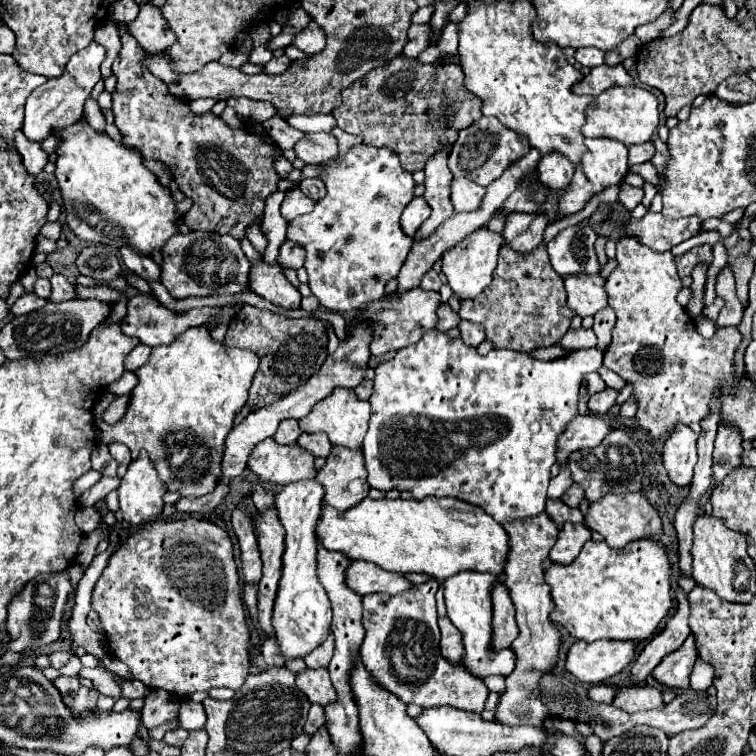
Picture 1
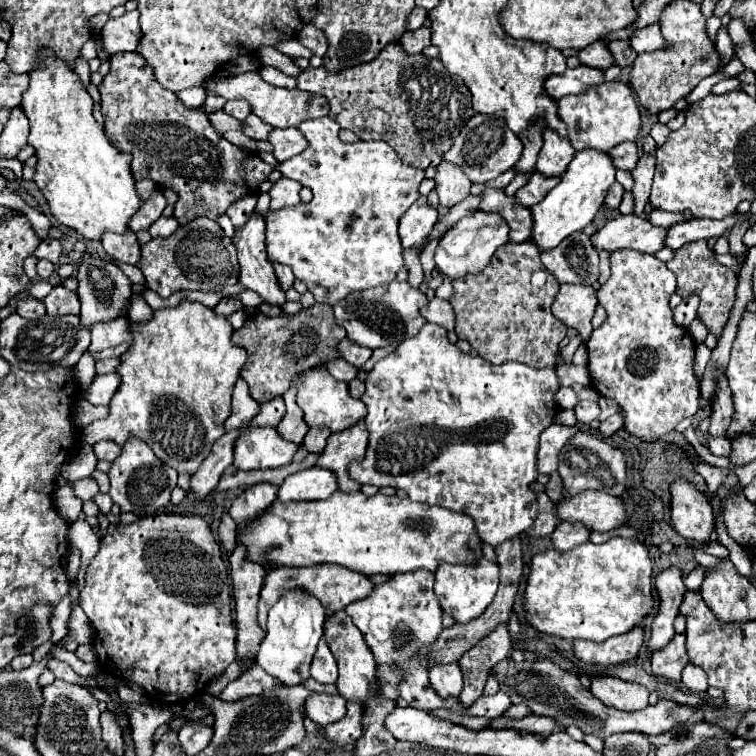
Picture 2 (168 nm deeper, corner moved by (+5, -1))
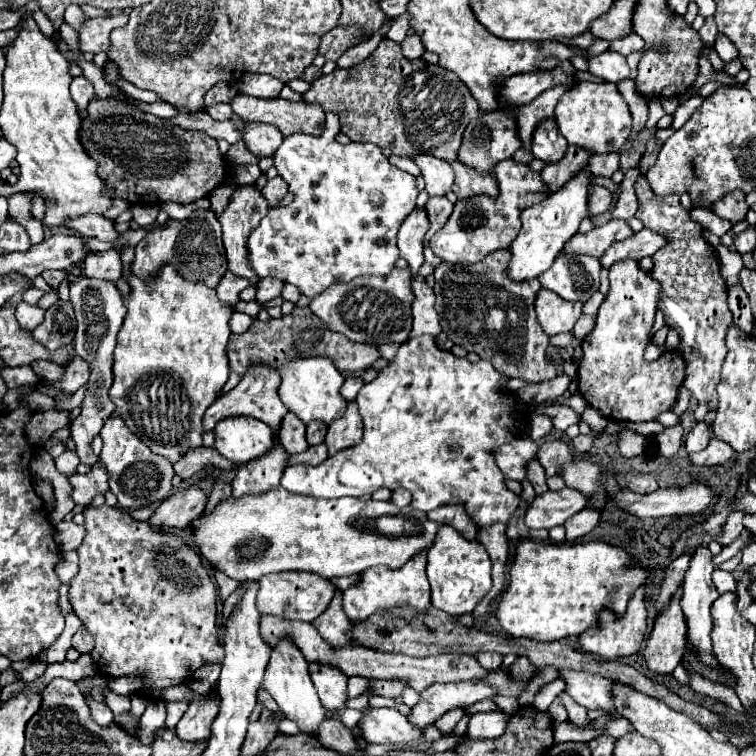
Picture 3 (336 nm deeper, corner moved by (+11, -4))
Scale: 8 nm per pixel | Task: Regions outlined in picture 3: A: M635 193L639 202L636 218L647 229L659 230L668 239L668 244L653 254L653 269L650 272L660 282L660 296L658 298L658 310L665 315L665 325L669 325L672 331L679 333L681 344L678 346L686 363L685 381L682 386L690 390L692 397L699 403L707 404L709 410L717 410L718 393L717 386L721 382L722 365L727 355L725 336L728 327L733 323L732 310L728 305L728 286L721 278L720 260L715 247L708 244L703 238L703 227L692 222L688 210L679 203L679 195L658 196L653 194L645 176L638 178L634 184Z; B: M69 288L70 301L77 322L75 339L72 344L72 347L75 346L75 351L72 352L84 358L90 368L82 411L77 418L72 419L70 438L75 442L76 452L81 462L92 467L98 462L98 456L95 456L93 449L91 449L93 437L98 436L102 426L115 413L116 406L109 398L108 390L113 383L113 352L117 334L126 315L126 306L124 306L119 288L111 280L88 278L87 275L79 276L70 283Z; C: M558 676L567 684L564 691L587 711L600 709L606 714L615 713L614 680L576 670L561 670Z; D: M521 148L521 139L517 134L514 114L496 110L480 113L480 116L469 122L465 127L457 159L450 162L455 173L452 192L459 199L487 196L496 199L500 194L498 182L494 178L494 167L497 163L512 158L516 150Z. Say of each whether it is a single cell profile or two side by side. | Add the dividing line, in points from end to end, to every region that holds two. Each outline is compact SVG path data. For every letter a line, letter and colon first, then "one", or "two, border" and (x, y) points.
A: one
B: one
C: one
D: two, border (456, 160), (461, 161), (481, 174), (493, 175)

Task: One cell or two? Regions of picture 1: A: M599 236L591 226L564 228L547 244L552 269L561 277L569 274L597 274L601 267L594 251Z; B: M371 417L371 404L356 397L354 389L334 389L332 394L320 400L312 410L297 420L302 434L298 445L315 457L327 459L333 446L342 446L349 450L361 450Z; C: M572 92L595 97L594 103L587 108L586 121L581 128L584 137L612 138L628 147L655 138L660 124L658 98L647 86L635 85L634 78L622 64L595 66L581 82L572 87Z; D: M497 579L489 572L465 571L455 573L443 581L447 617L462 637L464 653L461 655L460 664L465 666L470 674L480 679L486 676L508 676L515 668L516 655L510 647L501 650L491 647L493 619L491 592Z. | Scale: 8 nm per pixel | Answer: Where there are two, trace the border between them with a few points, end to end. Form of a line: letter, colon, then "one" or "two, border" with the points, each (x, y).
A: one
B: two, border (302, 433), (323, 432), (333, 445)
C: two, border (634, 85), (614, 85), (594, 96)
D: one

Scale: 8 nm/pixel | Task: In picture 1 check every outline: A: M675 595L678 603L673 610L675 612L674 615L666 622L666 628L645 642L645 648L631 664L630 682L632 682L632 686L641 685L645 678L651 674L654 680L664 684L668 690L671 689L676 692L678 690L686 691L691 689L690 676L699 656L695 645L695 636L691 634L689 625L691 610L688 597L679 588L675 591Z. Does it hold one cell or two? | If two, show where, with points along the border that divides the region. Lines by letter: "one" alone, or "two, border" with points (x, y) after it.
A: two, border (690, 634), (677, 648), (668, 653), (653, 668), (651, 673)

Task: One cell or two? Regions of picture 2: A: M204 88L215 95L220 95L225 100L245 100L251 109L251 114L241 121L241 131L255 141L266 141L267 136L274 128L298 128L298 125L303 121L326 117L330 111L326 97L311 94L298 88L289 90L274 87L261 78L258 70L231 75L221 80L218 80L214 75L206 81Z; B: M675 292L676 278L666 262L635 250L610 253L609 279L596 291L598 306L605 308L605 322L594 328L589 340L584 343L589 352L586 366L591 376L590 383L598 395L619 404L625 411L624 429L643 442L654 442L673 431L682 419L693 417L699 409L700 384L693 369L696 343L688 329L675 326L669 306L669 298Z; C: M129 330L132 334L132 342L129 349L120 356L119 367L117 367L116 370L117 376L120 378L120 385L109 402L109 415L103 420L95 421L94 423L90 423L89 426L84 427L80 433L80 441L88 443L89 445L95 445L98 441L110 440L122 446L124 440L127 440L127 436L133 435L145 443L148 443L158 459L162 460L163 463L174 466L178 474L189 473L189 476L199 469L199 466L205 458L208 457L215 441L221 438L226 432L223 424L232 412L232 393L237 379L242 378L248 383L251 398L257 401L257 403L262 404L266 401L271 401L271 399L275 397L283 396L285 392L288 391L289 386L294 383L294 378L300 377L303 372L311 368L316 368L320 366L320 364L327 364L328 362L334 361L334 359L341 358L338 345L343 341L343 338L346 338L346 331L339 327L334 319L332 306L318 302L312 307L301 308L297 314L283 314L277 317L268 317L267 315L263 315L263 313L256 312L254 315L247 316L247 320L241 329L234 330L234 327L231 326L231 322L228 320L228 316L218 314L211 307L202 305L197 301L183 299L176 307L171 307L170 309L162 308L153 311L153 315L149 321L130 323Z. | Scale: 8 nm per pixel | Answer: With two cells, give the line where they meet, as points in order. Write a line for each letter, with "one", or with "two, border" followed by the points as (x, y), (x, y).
A: two, border (251, 114), (256, 114), (274, 127)
B: one
C: two, border (234, 330), (231, 333), (231, 339), (245, 351), (247, 356), (238, 373), (240, 377)

